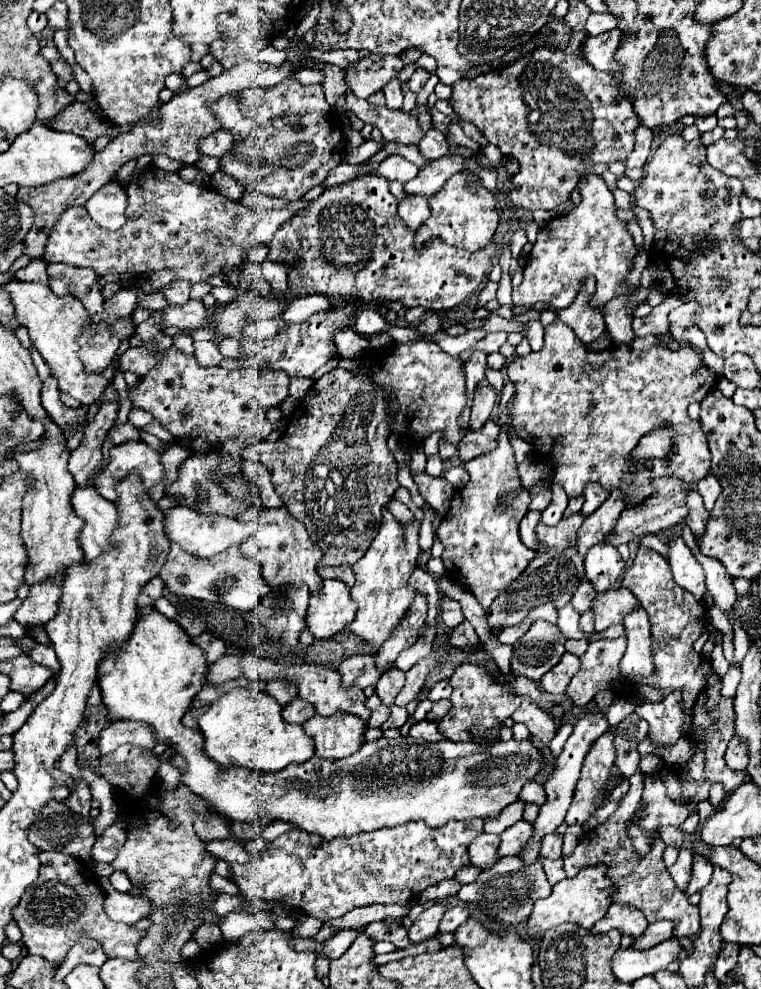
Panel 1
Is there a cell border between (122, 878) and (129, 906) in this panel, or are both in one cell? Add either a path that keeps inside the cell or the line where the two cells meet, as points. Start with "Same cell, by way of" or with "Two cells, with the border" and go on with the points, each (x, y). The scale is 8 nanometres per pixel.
Two cells, with the border (110, 878), (112, 887), (114, 887), (116, 891), (119, 891), (120, 893), (129, 893)

